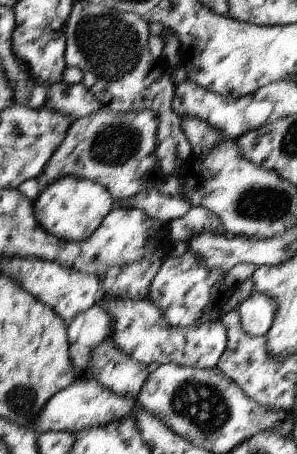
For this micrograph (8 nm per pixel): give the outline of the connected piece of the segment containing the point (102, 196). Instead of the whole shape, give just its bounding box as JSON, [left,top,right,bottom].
[33,176,114,242]

